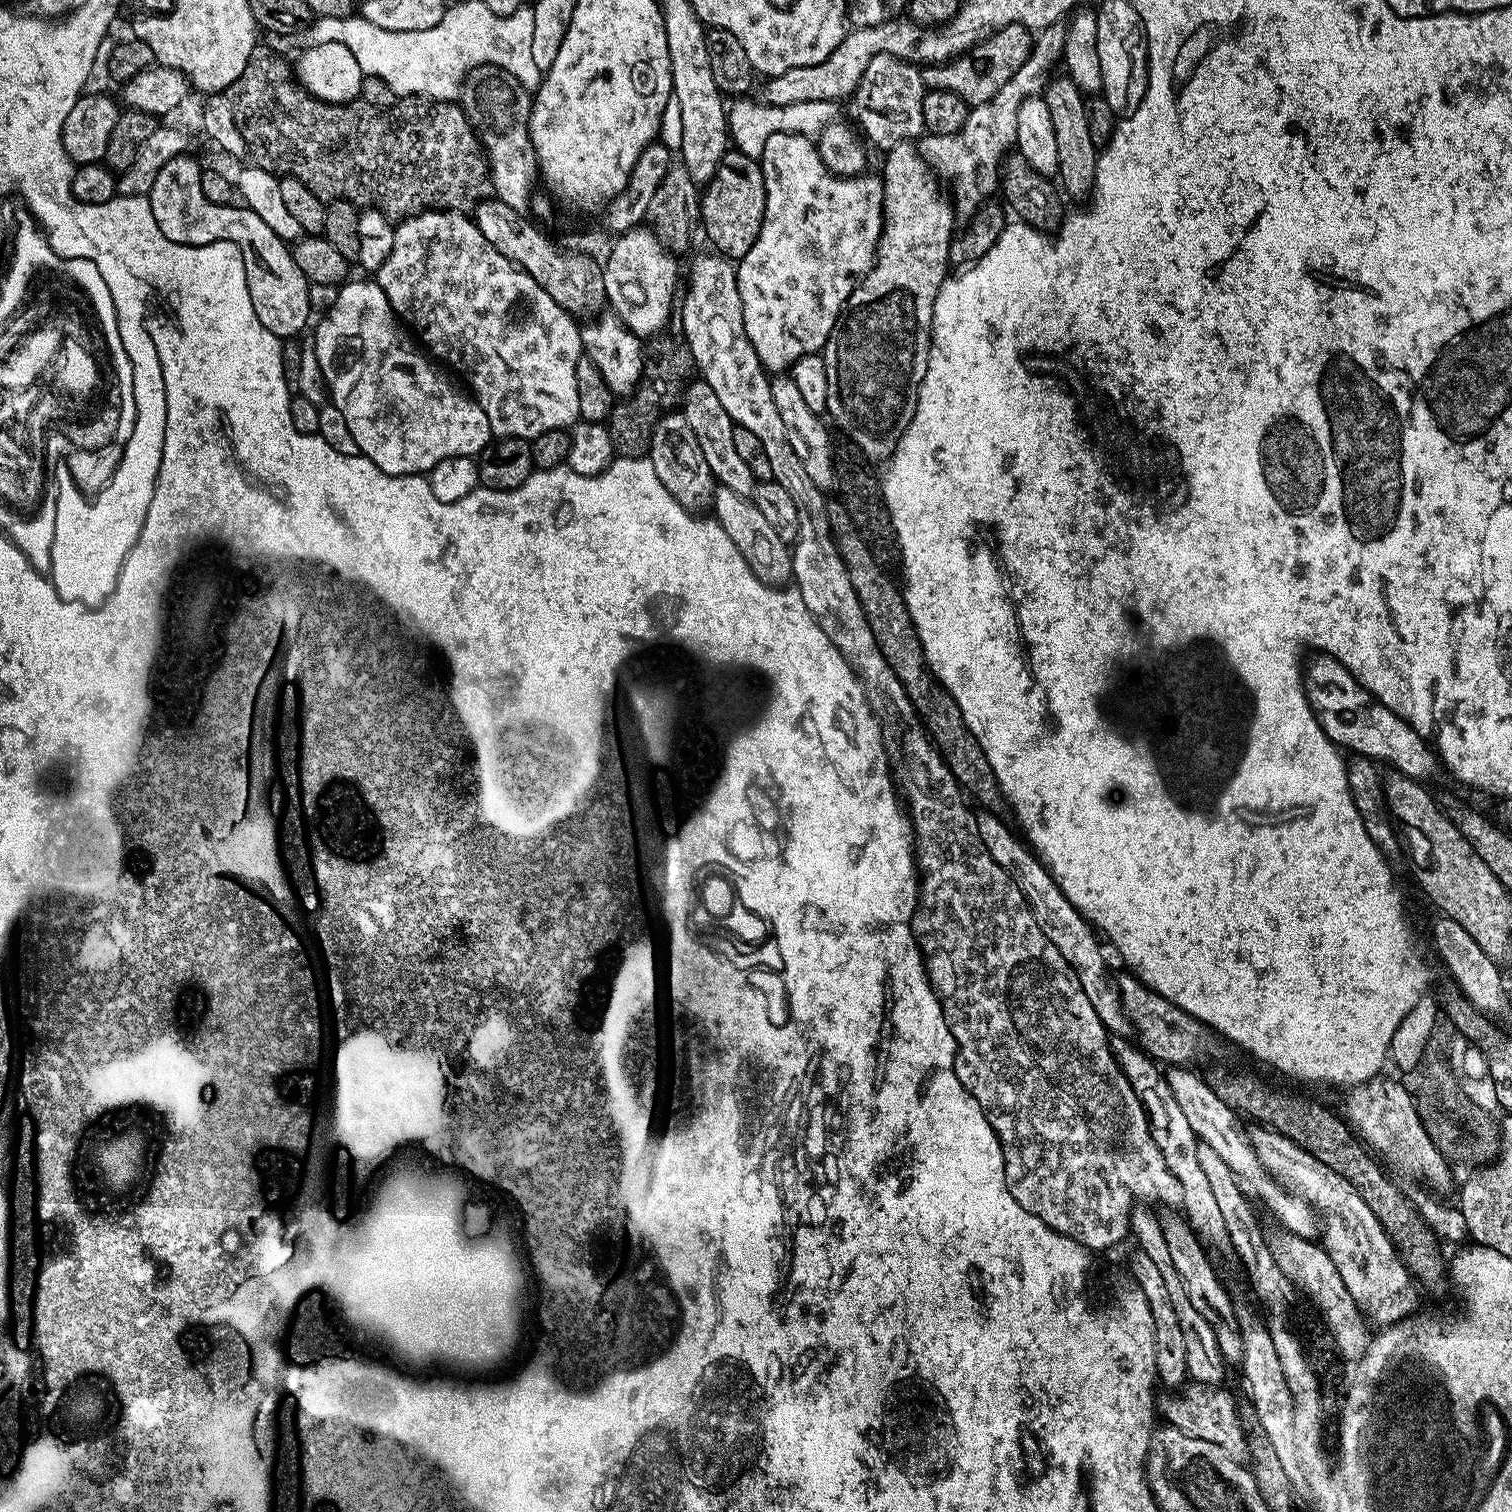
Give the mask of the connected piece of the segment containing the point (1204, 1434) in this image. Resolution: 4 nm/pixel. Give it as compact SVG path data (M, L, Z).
M1189 1383L1183 1390L1169 1395L1172 1397L1165 1404L1163 1401L1162 1416L1163 1419L1164 1416L1168 1419L1165 1421L1171 1427L1182 1430L1182 1434L1186 1434L1190 1438L1202 1438L1202 1442L1214 1442L1218 1446L1222 1446L1222 1450L1226 1450L1226 1454L1230 1454L1230 1458L1244 1462L1250 1456L1250 1440L1244 1437L1242 1426L1244 1424L1235 1398L1223 1390L1224 1388L1220 1386L1205 1387L1202 1384Z

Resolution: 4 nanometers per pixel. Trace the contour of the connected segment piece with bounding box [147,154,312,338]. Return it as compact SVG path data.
M192 154L172 158L166 166L162 166L147 195L159 229L171 242L190 246L234 242L234 246L242 250L250 302L254 302L254 314L258 322L281 338L298 335L308 324L308 311L312 304L308 301L308 279L302 270L298 270L291 247L254 210L245 206L236 208L232 204L210 202L206 194L202 194L199 181L201 171L202 164Z

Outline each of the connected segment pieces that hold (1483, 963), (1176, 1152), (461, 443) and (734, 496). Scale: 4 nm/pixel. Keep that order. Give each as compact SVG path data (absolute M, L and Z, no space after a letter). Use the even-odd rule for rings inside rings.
M1441 915L1439 919L1432 924L1432 944L1436 947L1445 970L1448 971L1447 975L1483 1016L1495 1018L1506 1015L1508 992L1504 989L1504 976L1500 973L1503 972L1501 965L1495 964L1490 954L1486 954L1486 950L1482 950L1482 946L1478 946L1478 942L1470 938L1469 932L1458 926L1458 922L1445 915Z
M1124 1038L1113 1039L1112 1052L1116 1056L1118 1066L1124 1072L1124 1077L1130 1082L1134 1094L1138 1094L1148 1115L1148 1125L1152 1127L1154 1142L1158 1142L1158 1150L1162 1150L1162 1158L1166 1158L1166 1166L1178 1182L1179 1199L1184 1199L1183 1215L1209 1249L1217 1248L1218 1251L1227 1253L1230 1247L1225 1221L1222 1219L1221 1211L1218 1210L1217 1199L1213 1197L1205 1172L1201 1169L1201 1163L1198 1162L1198 1146L1201 1142L1196 1138L1194 1131L1190 1128L1189 1120L1182 1114L1177 1099L1171 1093L1161 1065L1146 1051L1139 1047L1136 1049L1134 1045L1128 1043L1132 1042Z
M349 279L347 282L339 285L336 297L332 300L332 305L328 308L328 313L320 320L320 325L316 328L314 339L316 341L316 351L314 359L316 359L315 367L320 375L324 377L324 383L327 391L330 393L330 402L342 412L346 423L350 428L350 433L354 436L354 441L360 447L359 455L367 458L370 462L374 462L374 466L378 466L378 470L382 470L391 476L418 476L427 474L432 471L434 466L438 466L438 462L442 462L451 456L470 456L479 457L480 453L493 443L492 427L490 426L490 418L486 418L486 414L482 410L482 406L477 404L471 395L459 392L438 369L434 363L433 357L414 339L413 333L398 319L395 310L390 306L390 302L386 298L386 294L375 282L375 279L368 280Z
M717 487L714 492L715 504L715 520L726 534L730 534L737 553L746 557L765 581L775 581L772 580L775 576L780 580L788 580L792 576L792 552L788 544L784 545L784 540L780 537L780 528L768 522L766 515L762 514L762 510L748 496L739 496L732 488Z

